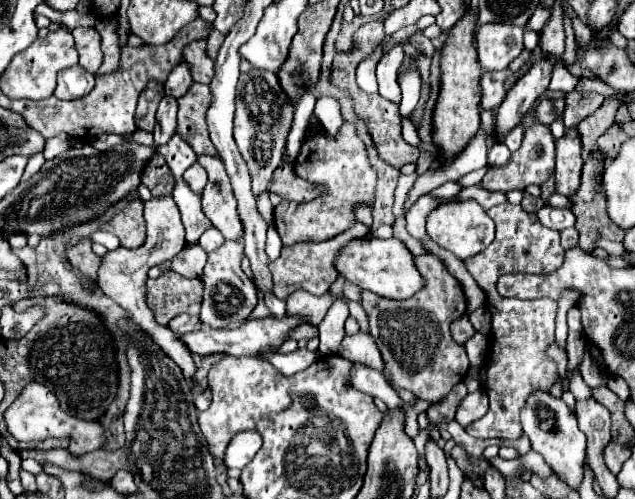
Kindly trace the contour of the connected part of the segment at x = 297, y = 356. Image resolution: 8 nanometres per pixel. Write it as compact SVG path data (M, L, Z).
M298 348L288 354L265 353L260 357L269 361L283 375L290 376L309 367L319 359L320 354L307 348Z

